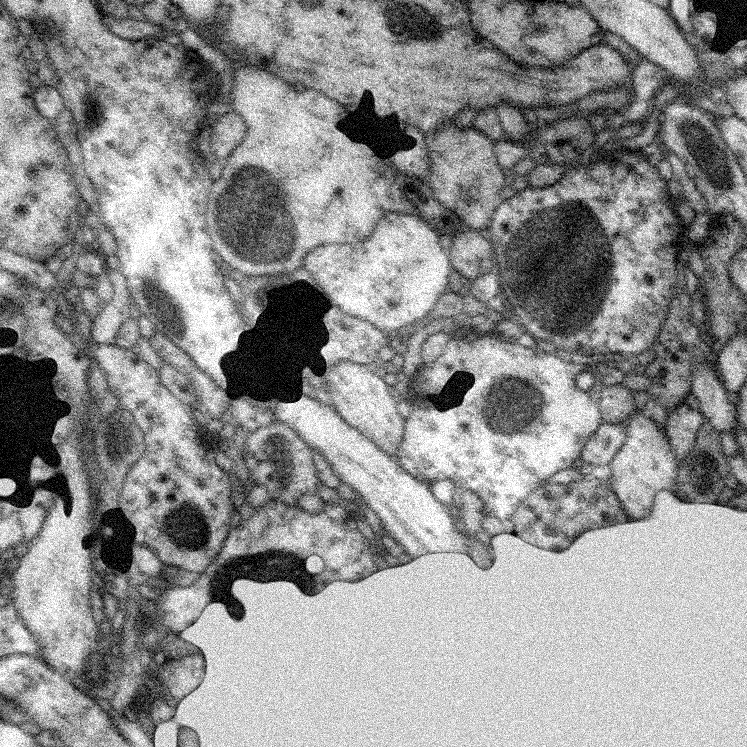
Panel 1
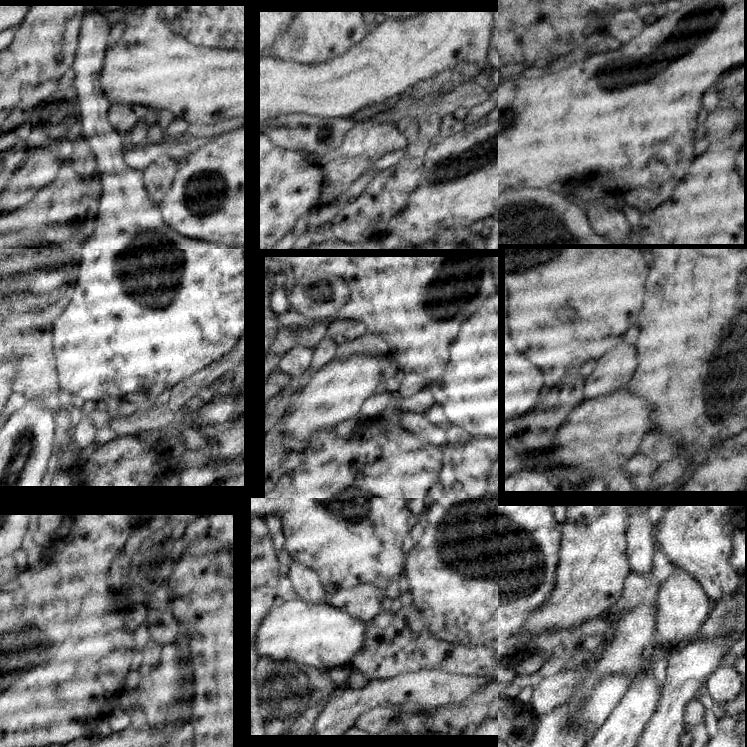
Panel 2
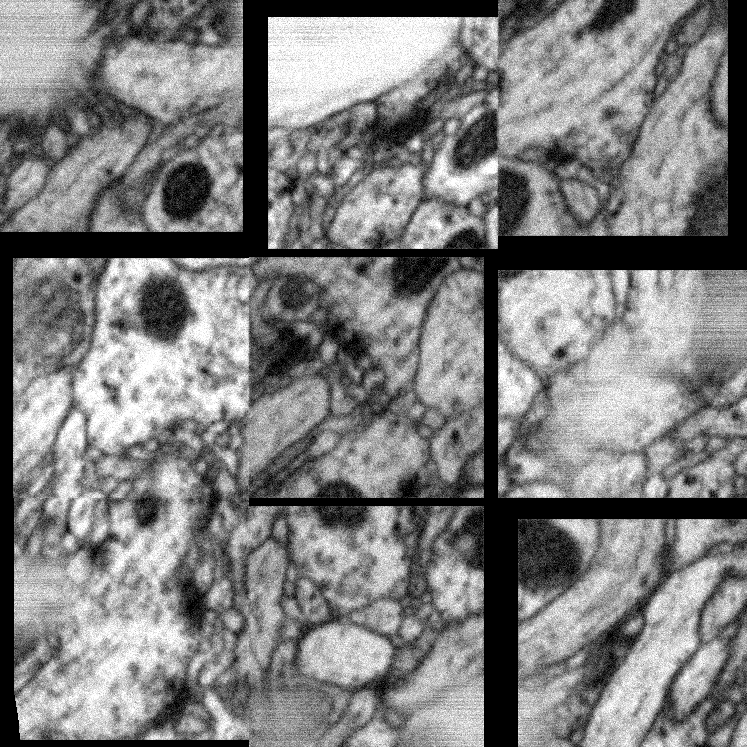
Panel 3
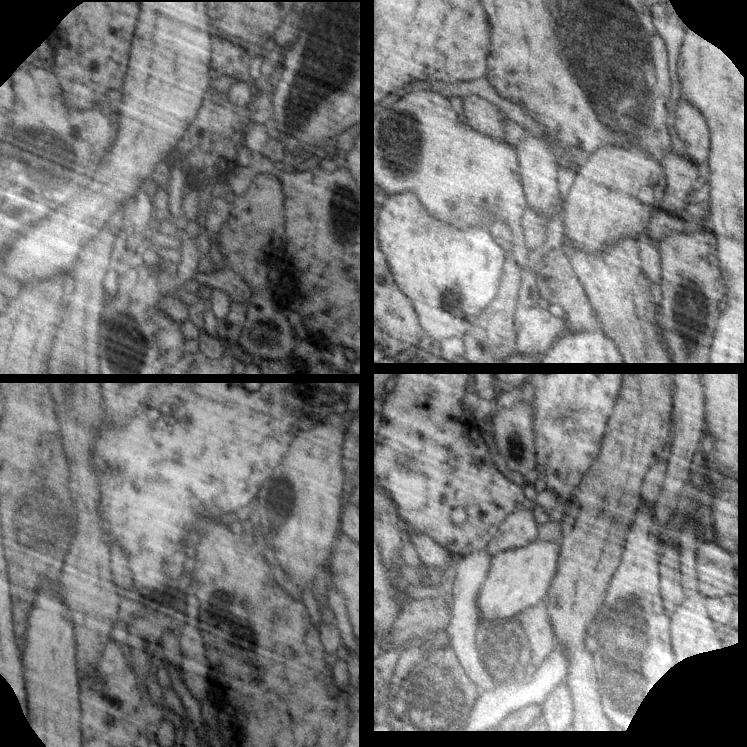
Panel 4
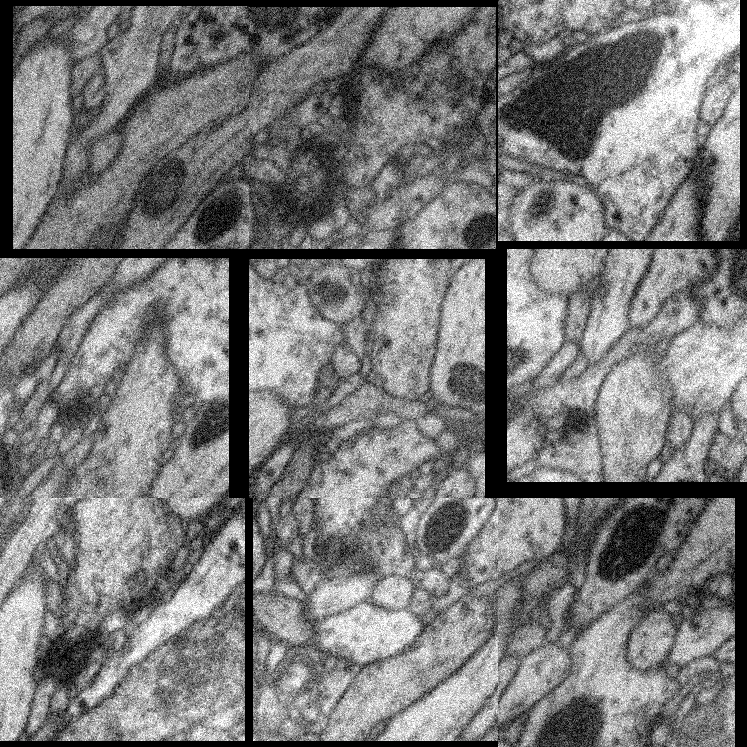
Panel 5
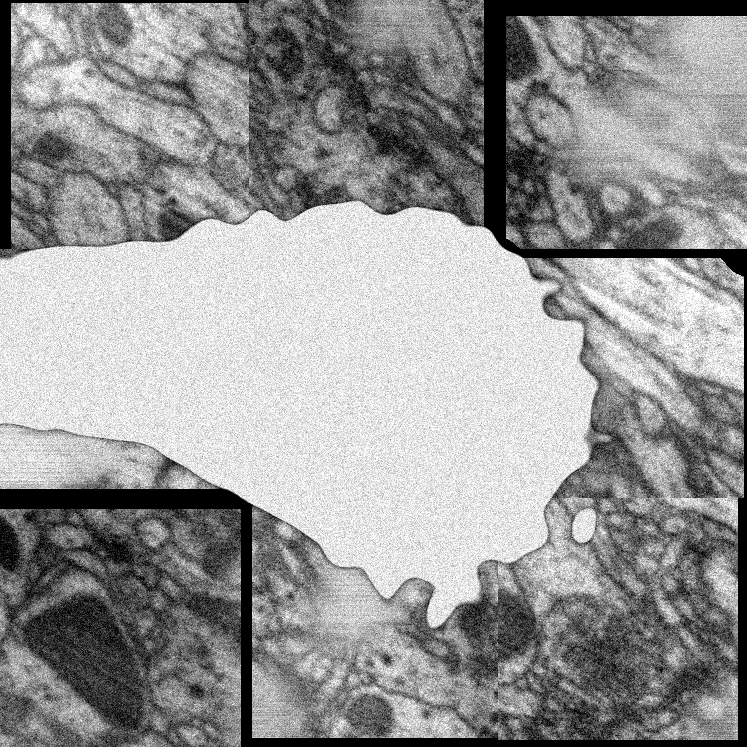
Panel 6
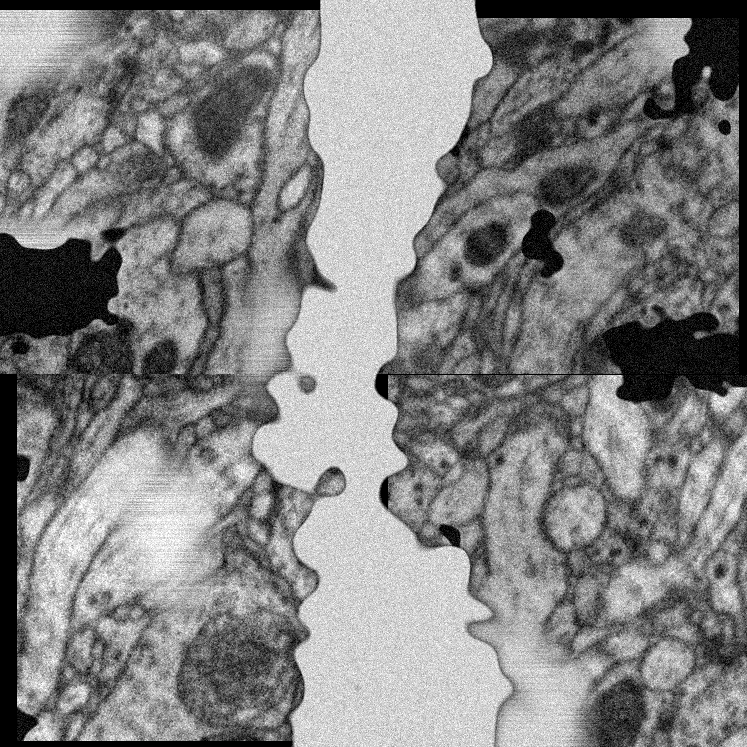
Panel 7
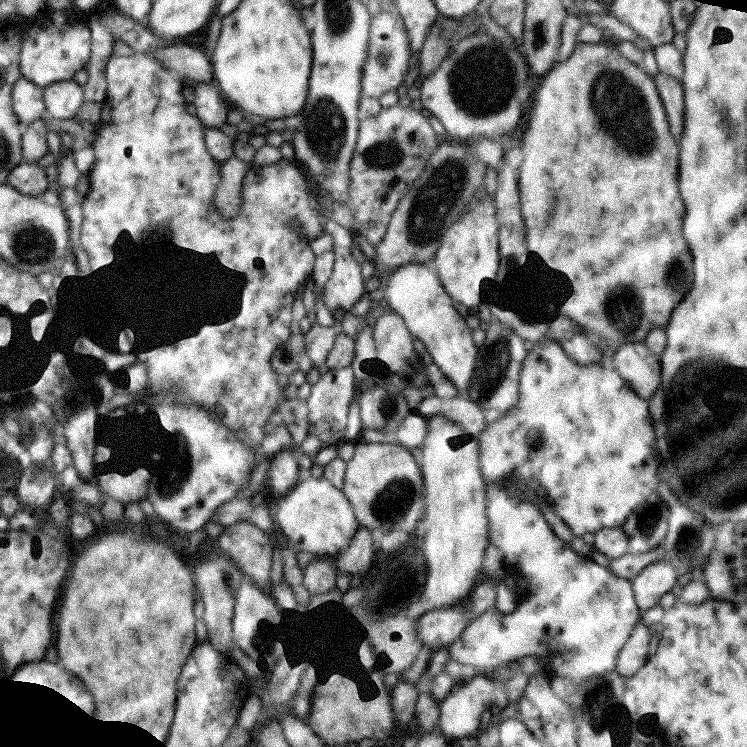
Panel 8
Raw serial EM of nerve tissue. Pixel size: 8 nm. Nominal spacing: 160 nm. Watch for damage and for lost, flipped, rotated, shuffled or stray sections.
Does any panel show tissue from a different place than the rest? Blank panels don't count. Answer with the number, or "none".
8

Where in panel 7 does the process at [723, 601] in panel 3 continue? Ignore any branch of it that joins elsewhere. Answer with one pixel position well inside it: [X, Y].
[669, 661]

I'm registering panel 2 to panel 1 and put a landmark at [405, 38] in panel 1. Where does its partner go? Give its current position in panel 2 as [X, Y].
[716, 381]

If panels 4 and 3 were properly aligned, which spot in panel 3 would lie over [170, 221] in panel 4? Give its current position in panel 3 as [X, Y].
[320, 156]

